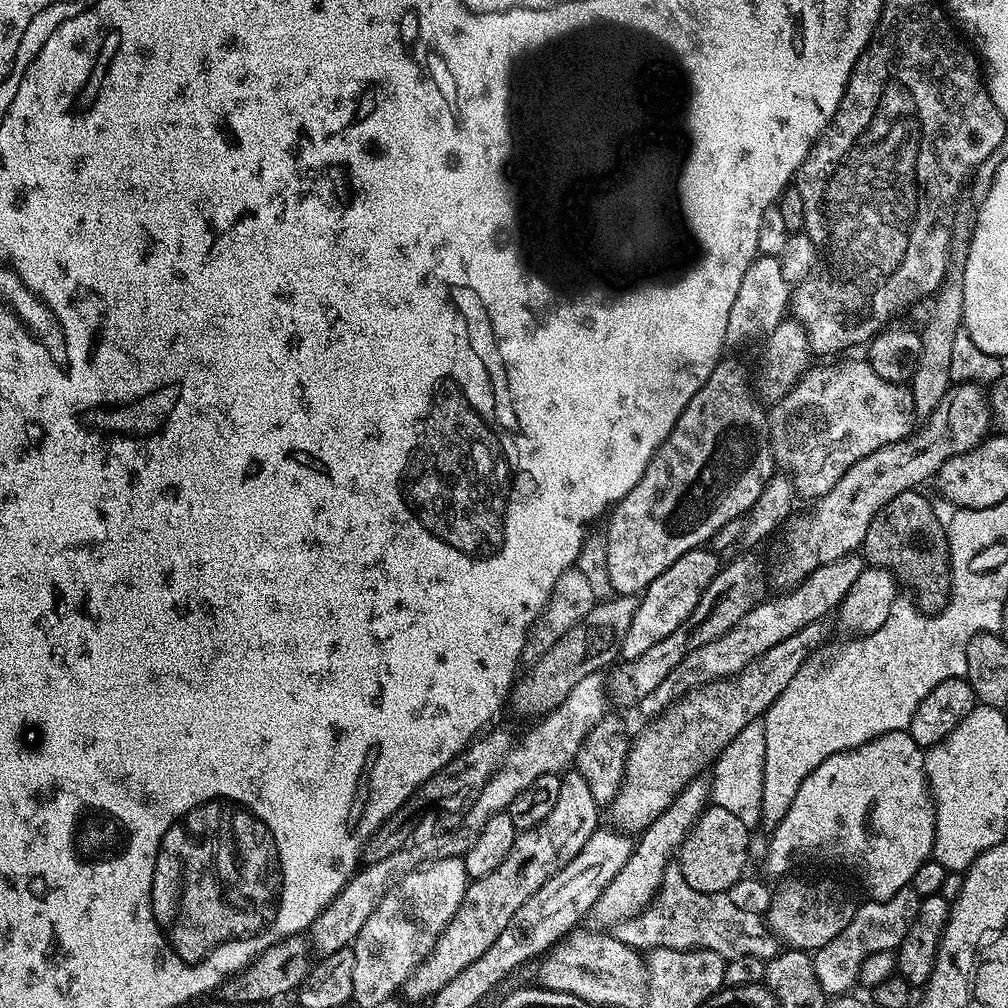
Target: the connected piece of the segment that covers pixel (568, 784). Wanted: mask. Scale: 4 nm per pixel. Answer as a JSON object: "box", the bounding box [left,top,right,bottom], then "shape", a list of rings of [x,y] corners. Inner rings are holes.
{"box":[402,770,598,1001],"shape":[[[575,770],[569,771],[561,779],[558,802],[554,802],[554,810],[550,810],[550,814],[546,814],[546,818],[542,818],[533,828],[525,828],[517,835],[515,842],[510,846],[499,866],[490,872],[483,873],[469,883],[456,913],[450,918],[450,922],[442,930],[442,934],[436,939],[428,955],[404,979],[402,994],[404,992],[406,999],[427,1001],[435,996],[438,990],[442,990],[442,986],[446,986],[446,982],[458,978],[458,974],[462,974],[462,970],[466,970],[466,966],[470,966],[470,962],[478,962],[478,958],[482,958],[482,954],[486,954],[486,950],[490,950],[490,946],[494,946],[494,938],[498,938],[498,934],[502,934],[502,930],[506,930],[510,918],[514,918],[514,914],[518,914],[522,902],[526,902],[526,898],[530,898],[530,894],[537,892],[563,864],[570,862],[580,853],[598,828],[596,796],[592,792],[595,792],[593,785],[587,784]]]}

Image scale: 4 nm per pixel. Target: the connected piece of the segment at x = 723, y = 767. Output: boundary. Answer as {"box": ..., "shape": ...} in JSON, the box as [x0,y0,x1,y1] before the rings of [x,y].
{"box":[710,718,765,830],"shape":[[[758,718],[742,728],[738,737],[720,754],[710,772],[711,803],[715,807],[730,810],[750,830],[758,828],[760,824],[765,756],[765,724],[762,718]]]}

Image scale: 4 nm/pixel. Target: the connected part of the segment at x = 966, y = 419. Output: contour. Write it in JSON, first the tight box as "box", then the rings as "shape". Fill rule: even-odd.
{"box":[810,386,990,560],"shape":[[[956,386],[956,408],[952,408],[952,412],[956,412],[956,424],[960,424],[960,428],[956,428],[956,424],[952,424],[952,440],[948,440],[948,444],[940,444],[940,448],[928,448],[928,452],[924,452],[924,456],[916,456],[916,460],[908,460],[908,464],[900,464],[900,456],[888,456],[888,452],[883,448],[878,449],[877,452],[871,452],[869,456],[862,457],[858,462],[854,462],[854,466],[846,469],[838,478],[836,485],[811,505],[816,524],[810,524],[810,530],[816,530],[816,536],[820,540],[824,540],[822,554],[824,554],[824,550],[830,548],[832,557],[835,560],[841,560],[843,556],[855,553],[864,543],[866,530],[870,530],[870,522],[876,517],[877,512],[881,512],[893,498],[898,494],[915,489],[920,486],[916,484],[922,483],[923,480],[928,479],[929,481],[936,469],[948,457],[957,456],[959,452],[969,452],[981,443],[986,434],[984,427],[988,428],[990,424],[990,410],[985,393],[982,394],[979,390],[981,389],[976,386]]]}

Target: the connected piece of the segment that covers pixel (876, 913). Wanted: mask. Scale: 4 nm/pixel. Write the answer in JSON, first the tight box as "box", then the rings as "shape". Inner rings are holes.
{"box":[813,886,919,995],"shape":[[[909,886],[888,900],[866,900],[866,903],[855,909],[850,925],[842,930],[842,934],[813,953],[813,964],[825,995],[845,995],[857,983],[860,966],[868,952],[893,951],[900,946],[919,900],[916,891]]]}

